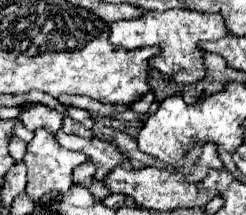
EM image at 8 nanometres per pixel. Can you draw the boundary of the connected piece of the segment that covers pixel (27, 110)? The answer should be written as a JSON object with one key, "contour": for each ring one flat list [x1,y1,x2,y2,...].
{"contour":[[23,104,19,120,31,132,37,128,47,128,51,132,57,132,61,128,63,116,55,110,51,110,49,106,43,106,43,104]]}

